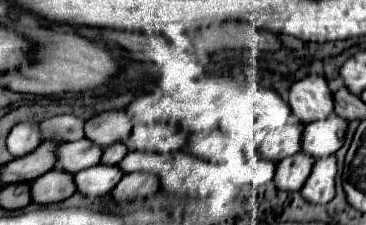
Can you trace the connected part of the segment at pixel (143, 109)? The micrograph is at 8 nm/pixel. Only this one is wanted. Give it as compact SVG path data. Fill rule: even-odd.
M145 93L141 97L137 97L129 107L127 107L127 113L137 121L137 123L143 123L143 121L165 121L165 119L159 119L165 111L161 111L155 95L151 93Z

